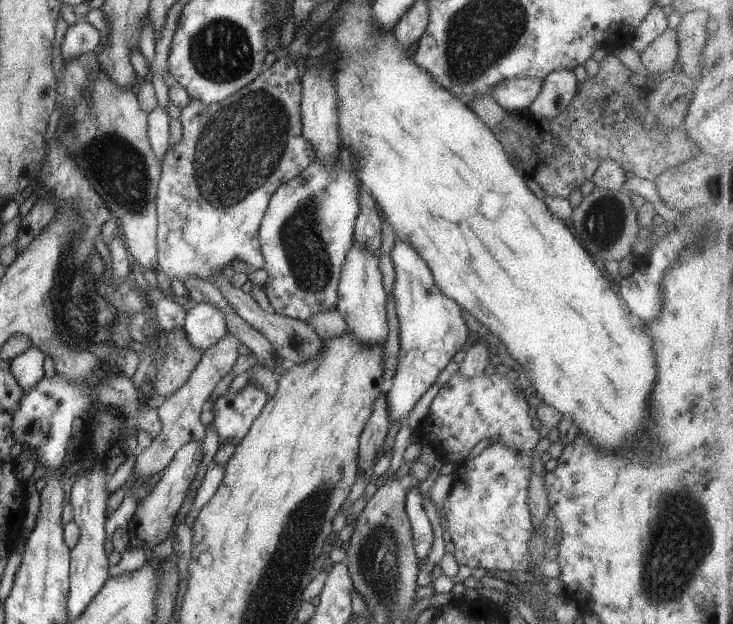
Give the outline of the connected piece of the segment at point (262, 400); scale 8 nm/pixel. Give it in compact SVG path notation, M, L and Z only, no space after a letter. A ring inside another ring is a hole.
M255 384L244 386L236 394L228 391L224 396L218 396L209 409L216 414L213 423L220 443L238 445L258 419L267 401L266 390Z

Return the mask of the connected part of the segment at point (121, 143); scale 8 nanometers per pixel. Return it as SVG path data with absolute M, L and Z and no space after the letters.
M96 51L84 52L80 56L66 60L62 79L58 80L56 84L58 84L58 88L56 88L58 104L62 104L66 108L60 118L60 124L58 124L60 142L68 144L66 148L74 154L74 160L78 162L82 172L92 178L90 184L94 186L94 190L106 202L108 209L112 210L112 214L118 221L120 235L131 254L133 264L140 269L149 270L153 274L158 267L156 192L158 192L161 178L161 164L158 164L150 146L148 116L140 109L137 89L116 86L102 70Z

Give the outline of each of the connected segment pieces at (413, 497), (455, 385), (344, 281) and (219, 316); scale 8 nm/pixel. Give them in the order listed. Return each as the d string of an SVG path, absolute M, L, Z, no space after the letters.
M418 486L408 489L405 500L407 516L411 523L412 540L418 564L424 562L430 552L434 541L432 524L423 508L422 496Z
M454 372L452 378L436 394L430 406L430 414L421 424L430 428L428 432L432 432L432 438L438 436L438 446L442 448L444 457L453 464L464 461L475 445L484 439L490 440L492 444L500 442L504 448L531 454L531 450L541 440L539 426L525 394L516 388L517 385L503 373L490 376L483 372L472 378L464 378Z
M353 243L342 266L337 289L338 302L335 308L342 314L347 330L352 332L352 336L356 336L356 340L366 348L368 346L383 348L389 333L386 314L387 294L382 285L379 255Z
M198 302L187 310L183 328L188 342L204 351L229 332L226 314L210 302Z

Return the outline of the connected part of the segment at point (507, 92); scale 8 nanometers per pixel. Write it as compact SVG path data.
M527 77L524 79L510 79L506 83L500 82L500 84L492 90L491 96L507 112L517 114L528 109L528 106L536 100L542 90L542 84L544 84L544 80L540 78Z

